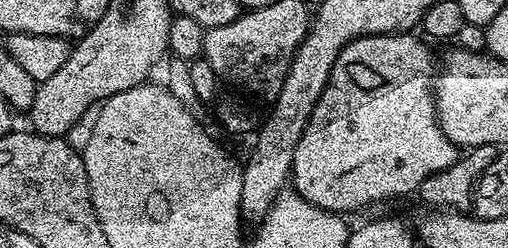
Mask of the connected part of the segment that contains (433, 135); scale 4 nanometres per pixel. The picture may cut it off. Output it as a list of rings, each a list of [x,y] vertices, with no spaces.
[[[416,34],[359,36],[338,54],[322,98],[314,106],[306,130],[294,150],[291,175],[294,190],[314,206],[328,212],[349,214],[379,200],[415,193],[430,174],[446,170],[446,166],[458,158],[456,144],[446,138],[436,117],[432,52],[419,35],[412,35]]]

